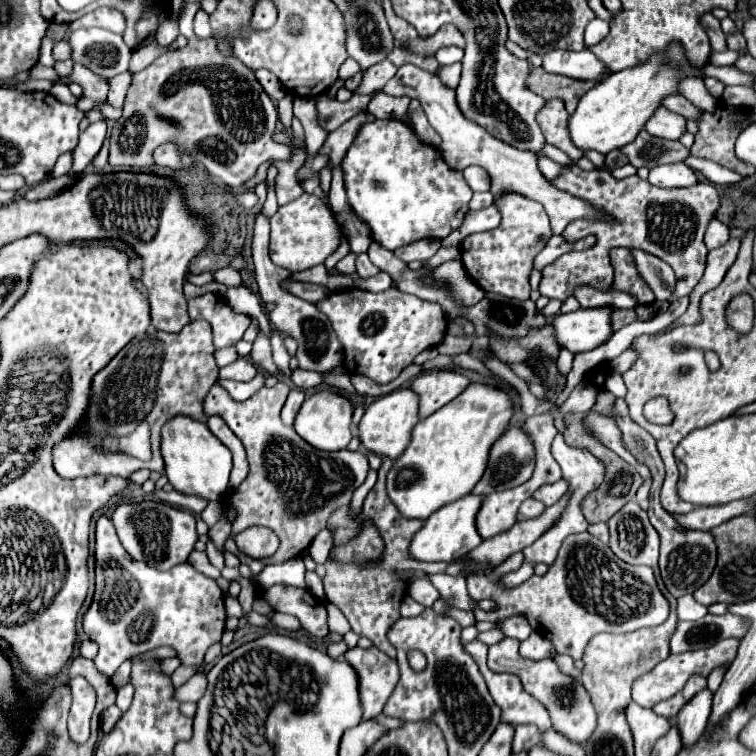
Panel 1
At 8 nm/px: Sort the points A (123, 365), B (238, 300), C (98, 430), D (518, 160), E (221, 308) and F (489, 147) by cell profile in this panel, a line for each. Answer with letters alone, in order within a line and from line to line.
A C
B
D F
E

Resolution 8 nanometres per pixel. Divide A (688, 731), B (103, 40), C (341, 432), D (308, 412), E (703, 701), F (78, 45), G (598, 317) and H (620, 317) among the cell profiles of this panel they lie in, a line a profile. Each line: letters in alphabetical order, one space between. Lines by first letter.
A E
B F
C D
G
H

